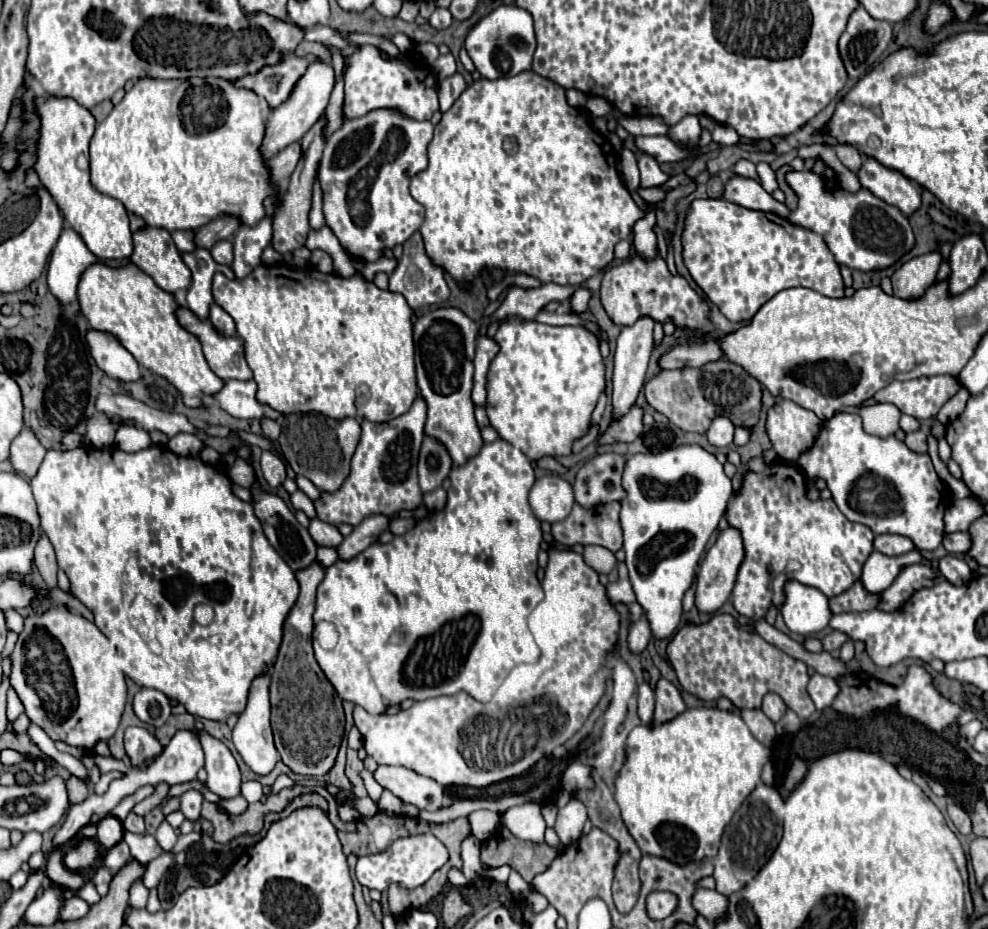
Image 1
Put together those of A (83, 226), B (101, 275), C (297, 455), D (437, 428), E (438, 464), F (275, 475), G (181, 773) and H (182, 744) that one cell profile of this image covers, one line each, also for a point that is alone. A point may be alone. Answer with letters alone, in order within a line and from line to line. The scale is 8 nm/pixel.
A
B
C
D
E
F
G H

